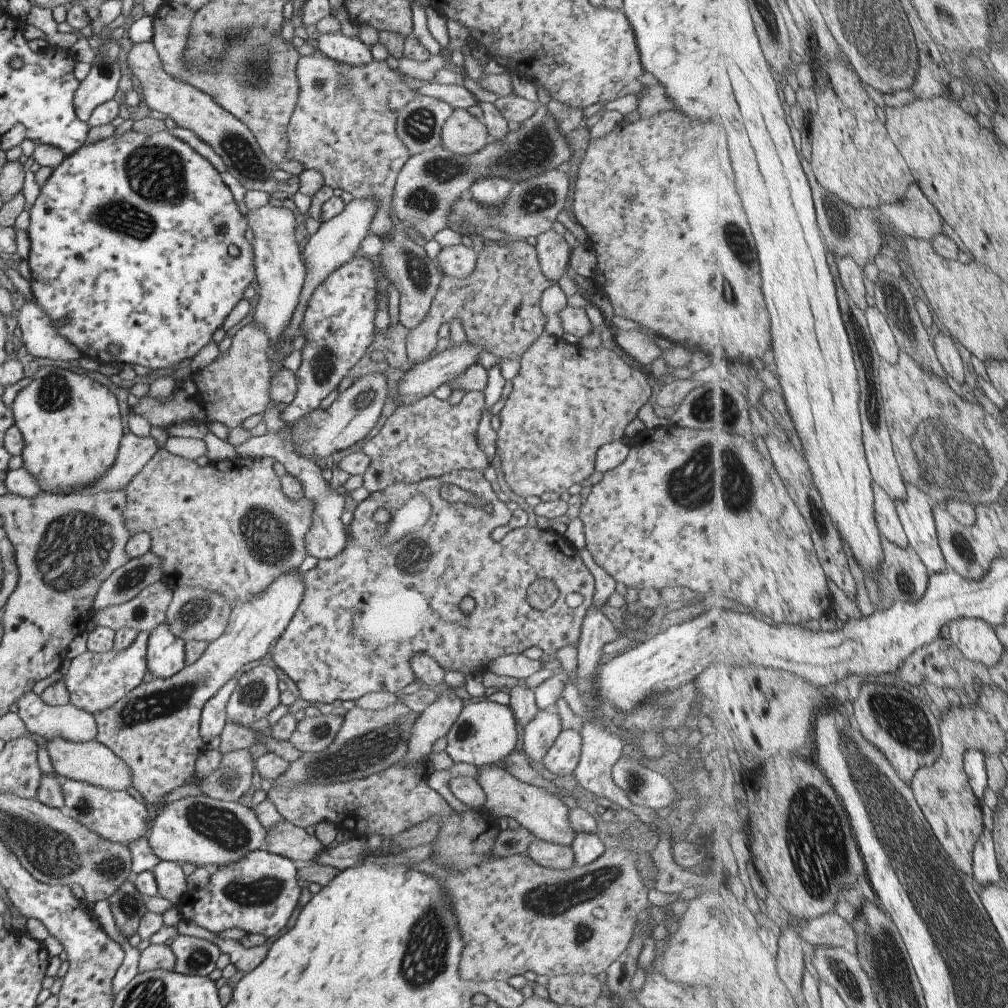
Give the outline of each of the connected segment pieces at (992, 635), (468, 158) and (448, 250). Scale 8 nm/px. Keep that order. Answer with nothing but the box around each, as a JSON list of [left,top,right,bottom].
[[949,617,1003,666],[392,105,569,242],[436,244,477,279]]

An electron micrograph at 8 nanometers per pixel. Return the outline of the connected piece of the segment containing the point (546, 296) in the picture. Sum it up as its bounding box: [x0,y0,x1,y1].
[539,283,566,339]

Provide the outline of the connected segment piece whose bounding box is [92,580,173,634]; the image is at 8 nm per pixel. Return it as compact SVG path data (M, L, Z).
M158 581L143 588L128 602L110 605L92 616L95 627L106 627L114 632L132 627L137 633L149 632L165 622L166 611L172 598L173 588Z

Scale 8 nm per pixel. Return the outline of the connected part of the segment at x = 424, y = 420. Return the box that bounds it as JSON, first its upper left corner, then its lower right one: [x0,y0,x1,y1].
[360,391,489,493]

